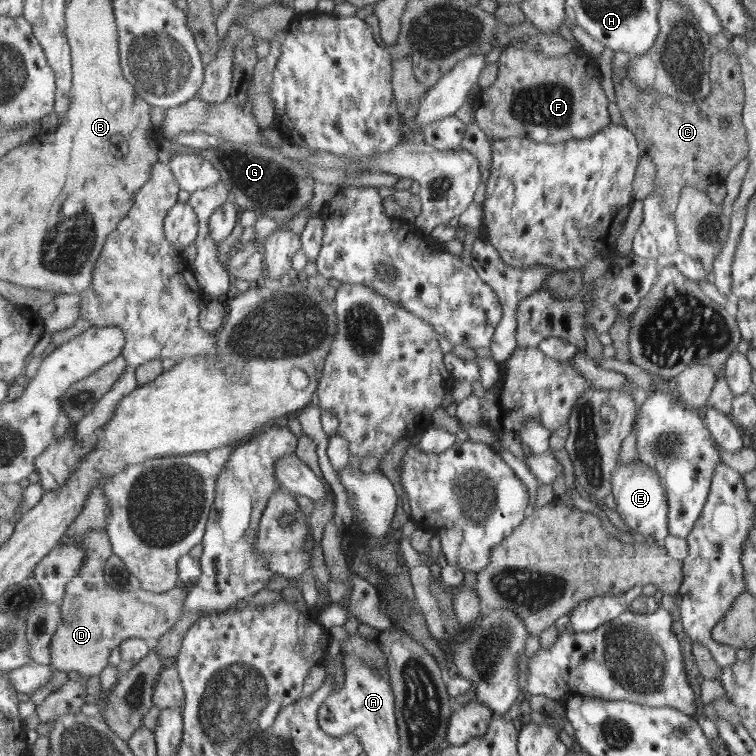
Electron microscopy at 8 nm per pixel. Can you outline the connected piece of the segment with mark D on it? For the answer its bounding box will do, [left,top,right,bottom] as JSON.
[50,530,190,677]

